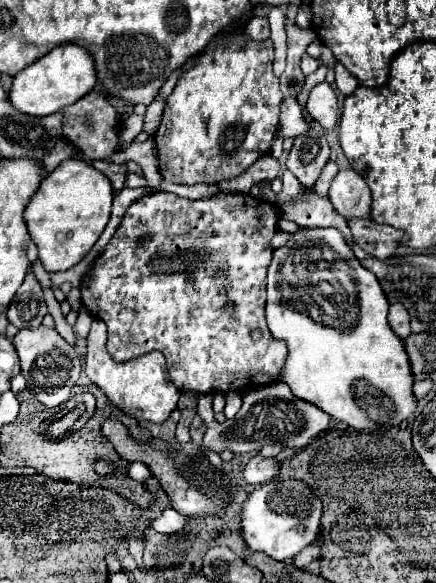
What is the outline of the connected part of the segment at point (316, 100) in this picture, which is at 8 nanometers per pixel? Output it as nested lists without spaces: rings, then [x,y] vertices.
[[[321,82],[309,92],[307,110],[315,118],[315,122],[321,124],[321,128],[327,132],[331,132],[339,124],[339,102],[329,82]]]

